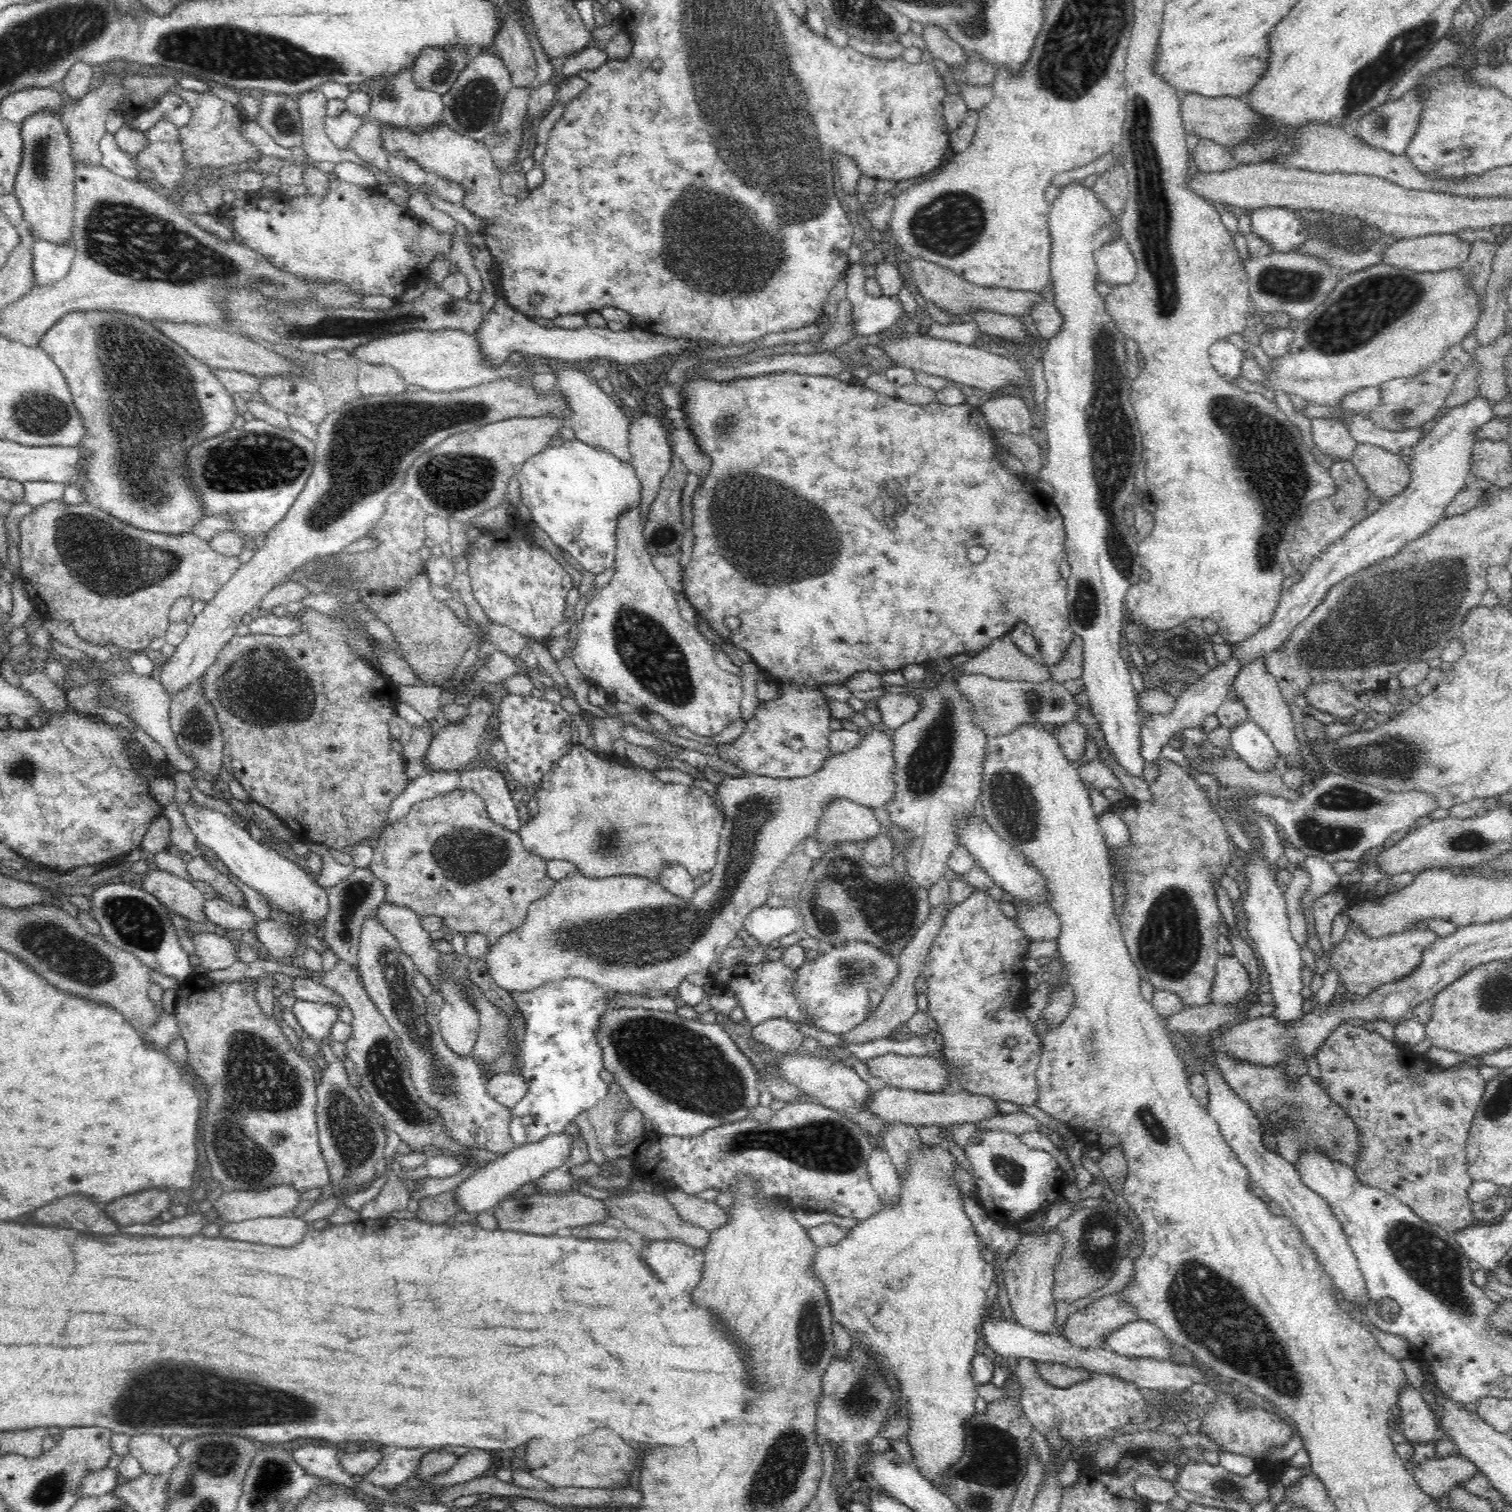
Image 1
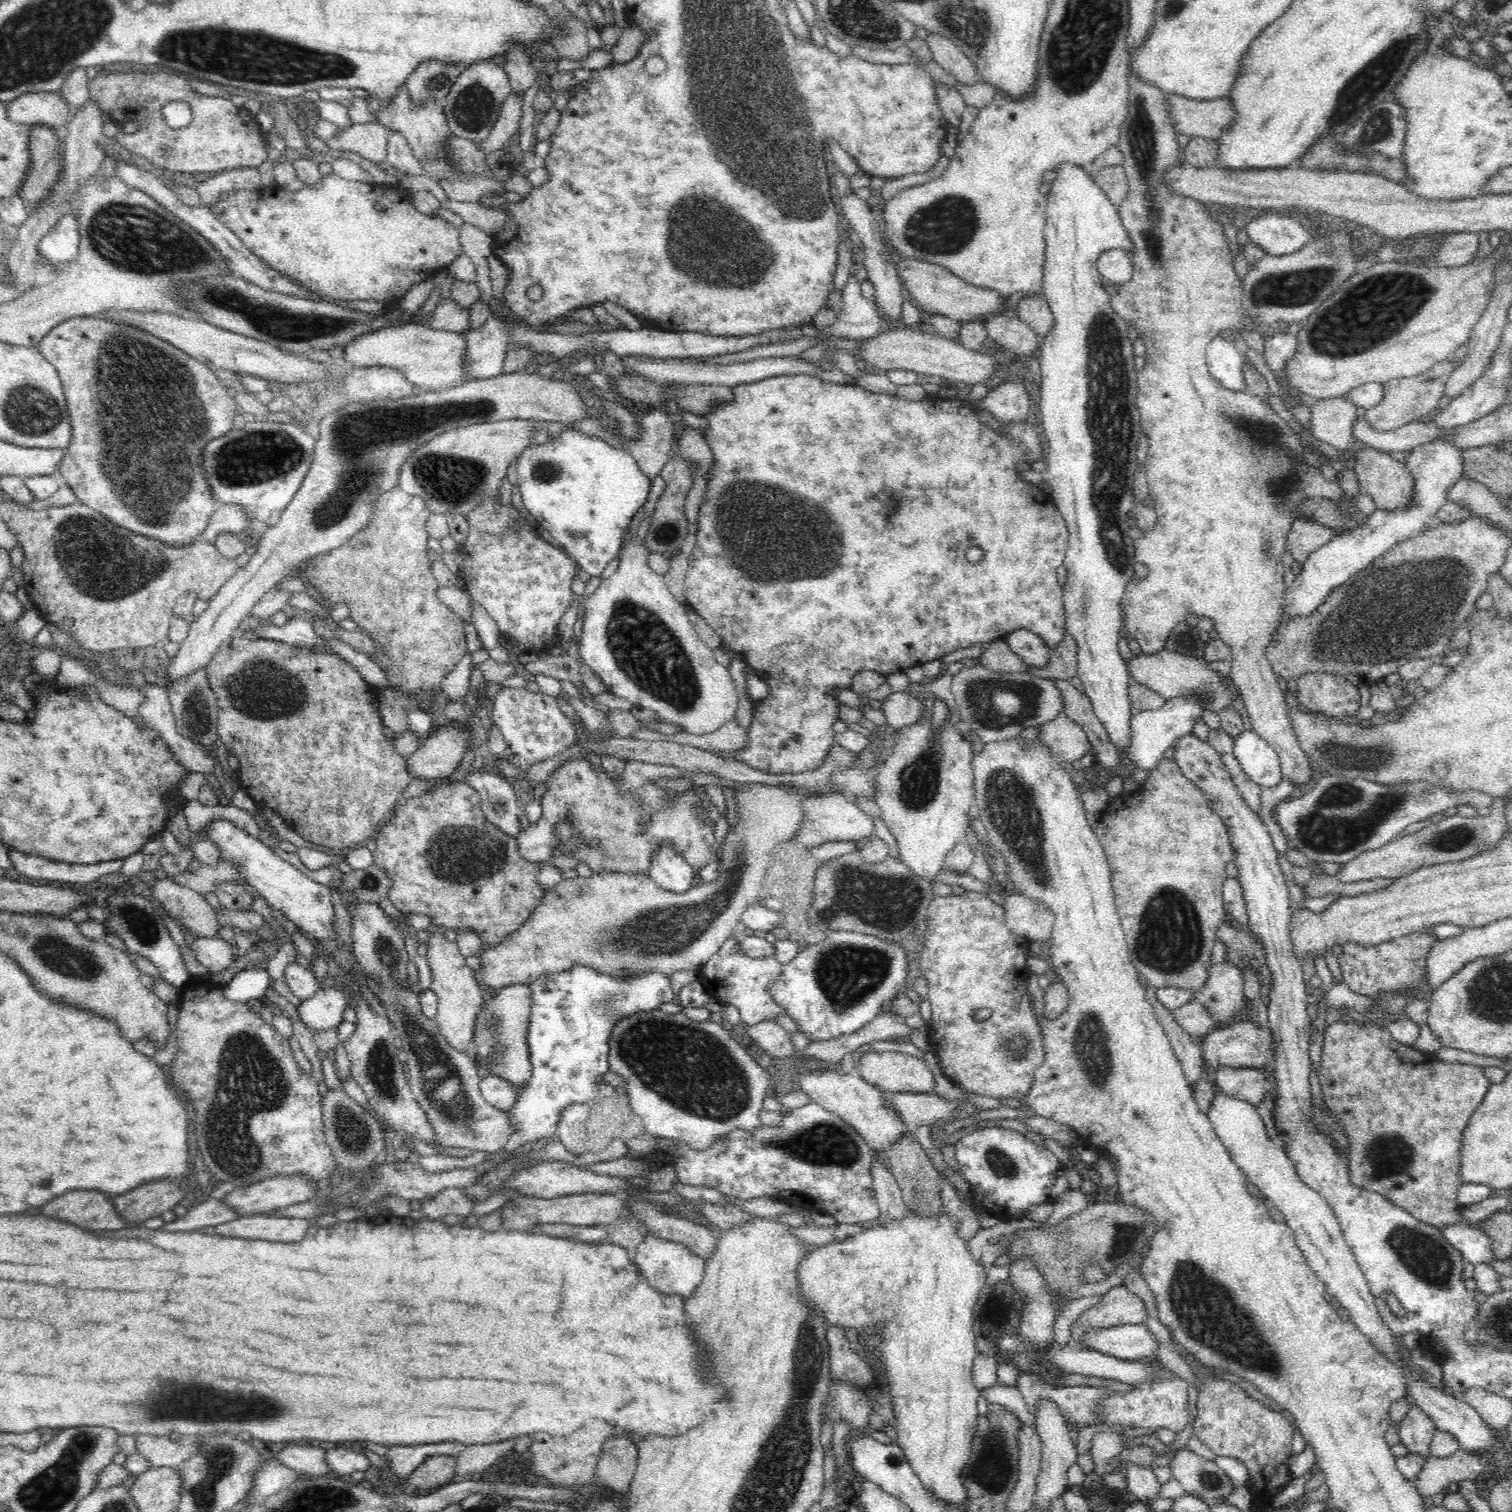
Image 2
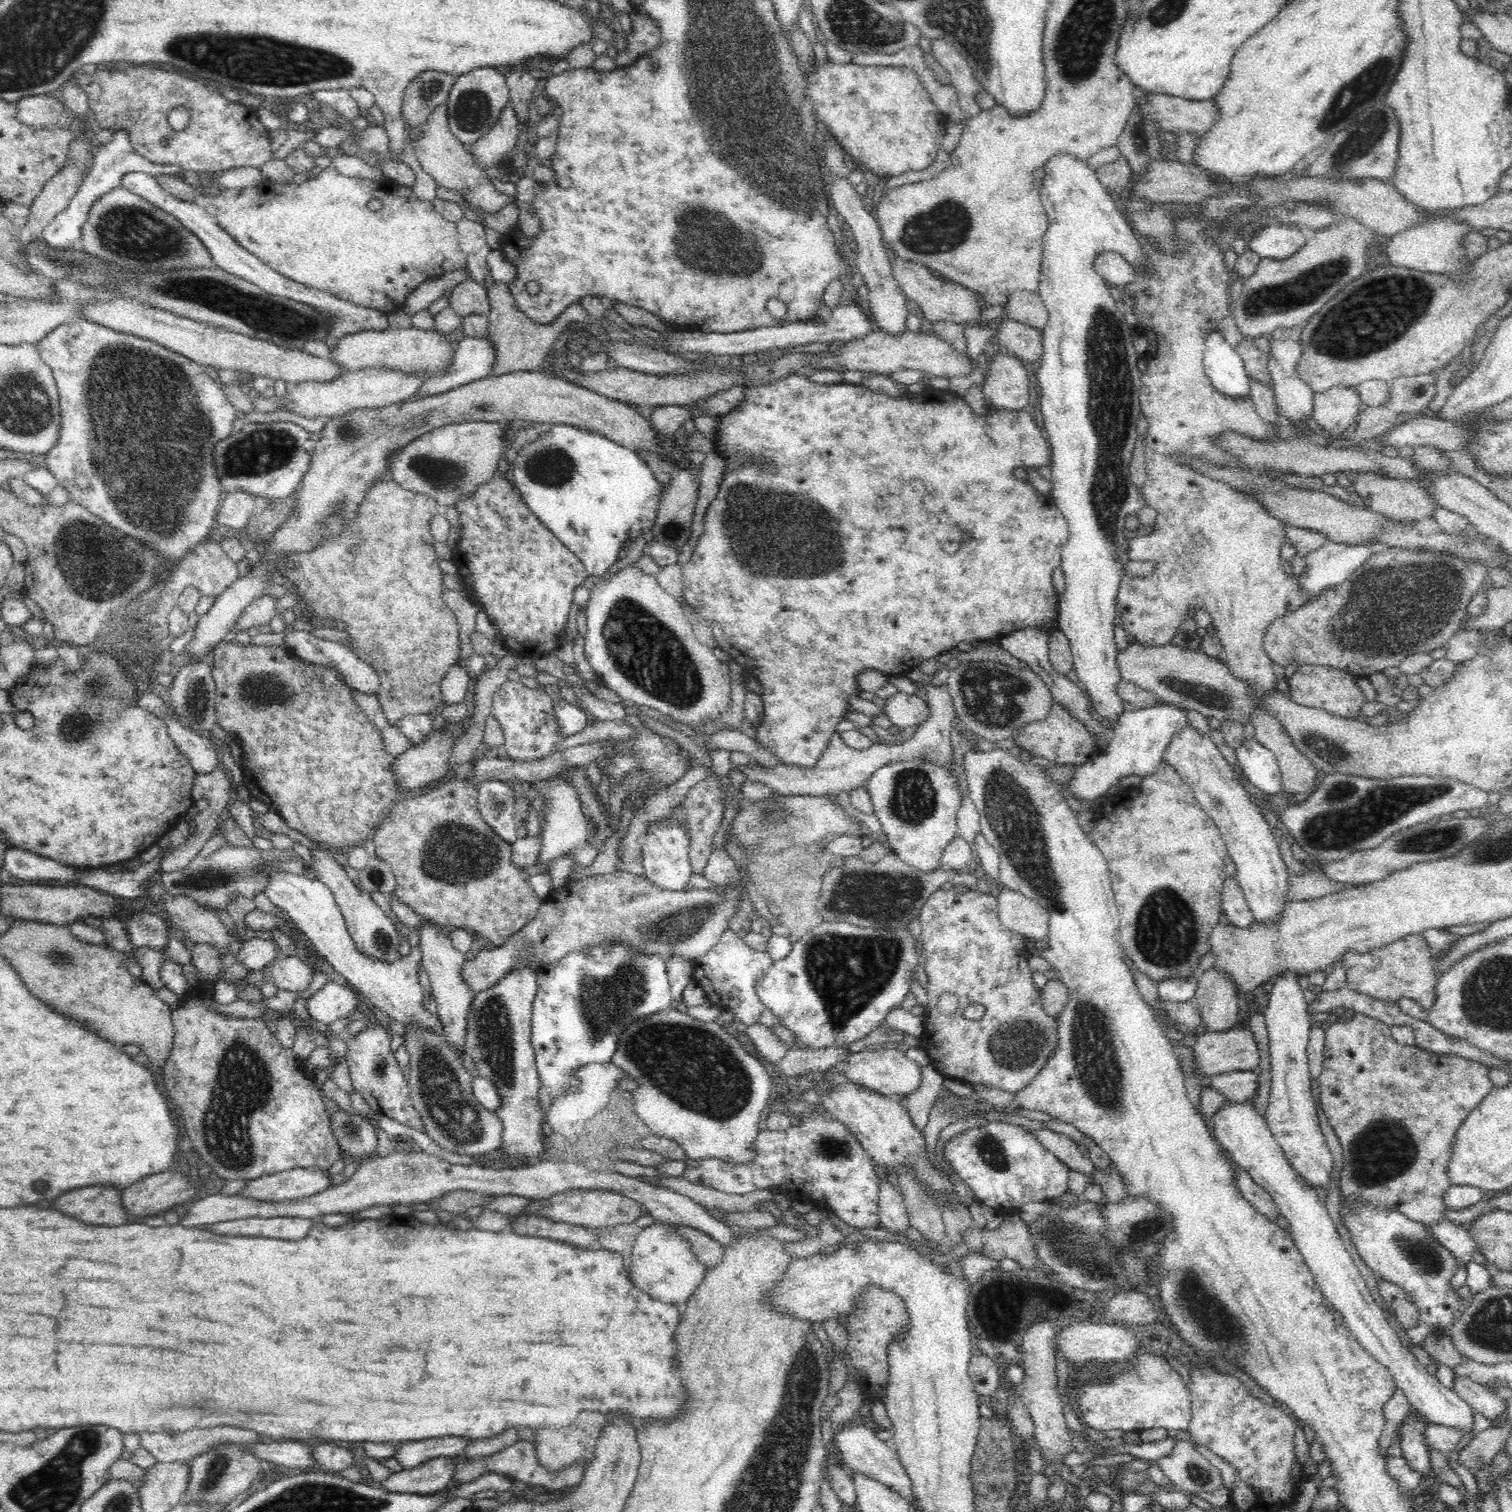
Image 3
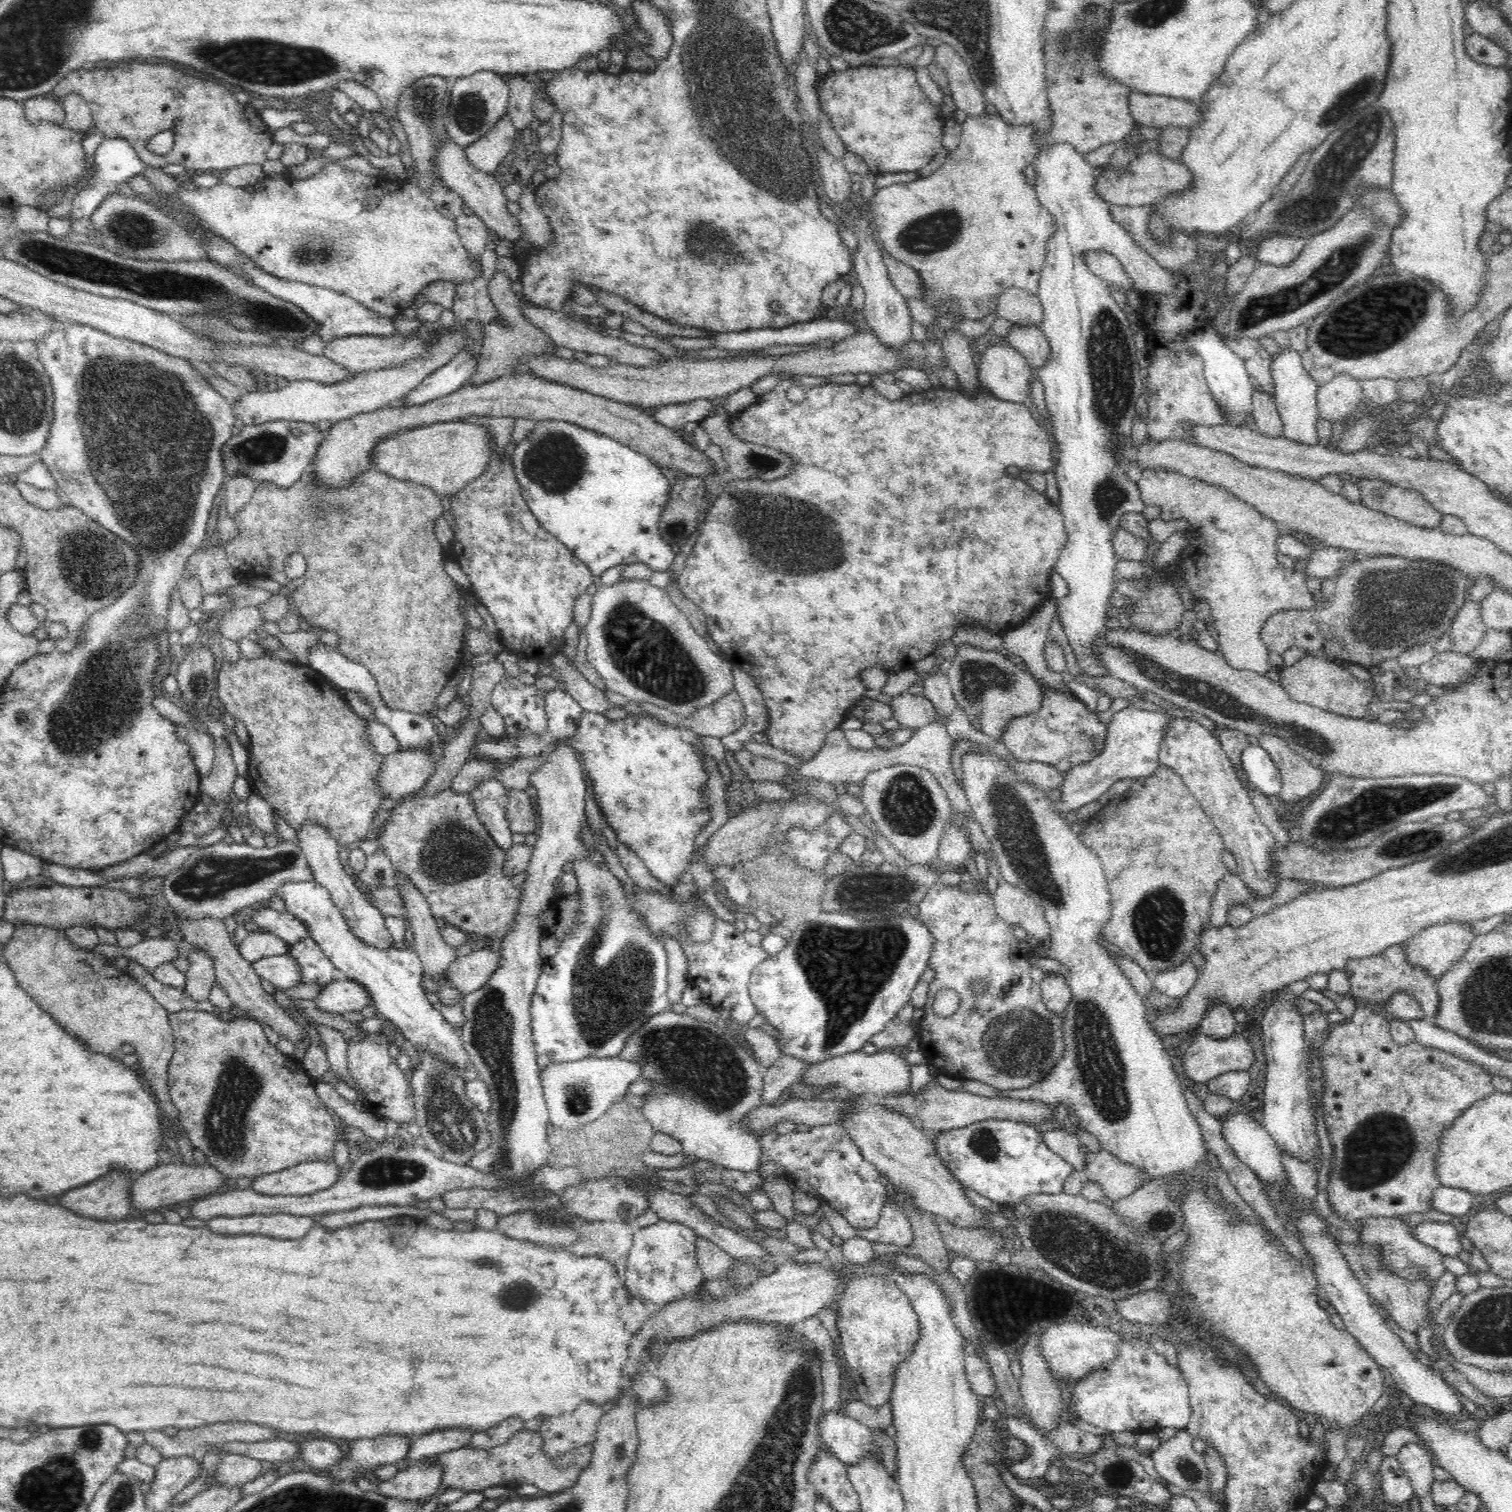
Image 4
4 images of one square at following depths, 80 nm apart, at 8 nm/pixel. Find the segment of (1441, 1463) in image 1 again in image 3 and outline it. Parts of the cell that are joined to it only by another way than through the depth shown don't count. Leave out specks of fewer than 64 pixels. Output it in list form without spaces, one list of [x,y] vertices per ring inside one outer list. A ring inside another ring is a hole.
[[[1506,1422],[1501,1427],[1500,1424],[1493,1423],[1463,1447],[1458,1455],[1458,1464],[1468,1468],[1471,1472],[1478,1470],[1484,1464],[1491,1464],[1492,1458],[1502,1450],[1506,1444],[1511,1426]]]

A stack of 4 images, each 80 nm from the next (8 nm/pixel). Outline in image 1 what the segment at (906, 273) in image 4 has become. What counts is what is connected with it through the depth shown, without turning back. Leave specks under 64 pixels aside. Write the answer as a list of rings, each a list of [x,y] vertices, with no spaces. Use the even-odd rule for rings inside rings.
[[[914,257],[909,262],[911,278],[916,285],[920,295],[926,302],[931,302],[945,313],[954,314],[957,320],[962,314],[978,312],[978,310],[990,310],[1000,314],[1008,314],[1019,318],[1021,315],[1030,315],[1032,310],[1040,304],[1055,302],[1055,295],[1050,294],[1050,298],[1042,292],[1014,291],[1006,287],[983,287],[974,283],[969,283],[961,276],[954,274],[950,269],[942,265],[928,262],[927,260]]]

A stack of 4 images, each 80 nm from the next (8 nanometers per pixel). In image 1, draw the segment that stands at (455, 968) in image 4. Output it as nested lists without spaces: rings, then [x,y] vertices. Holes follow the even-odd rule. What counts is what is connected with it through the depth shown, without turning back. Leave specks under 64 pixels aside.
[[[874,729],[871,732],[865,733],[861,736],[860,744],[857,744],[853,749],[848,749],[846,752],[838,754],[832,753],[821,764],[820,771],[814,772],[806,777],[798,778],[772,778],[768,776],[759,776],[750,773],[750,776],[742,776],[742,778],[731,778],[730,776],[722,777],[720,784],[715,784],[718,799],[722,803],[724,809],[724,822],[721,830],[720,845],[718,848],[718,857],[714,868],[711,870],[712,878],[704,883],[701,887],[696,889],[694,896],[690,900],[684,900],[679,896],[674,896],[668,892],[660,882],[644,878],[643,876],[622,875],[622,876],[608,876],[608,878],[588,878],[581,873],[575,874],[573,877],[565,877],[560,879],[550,892],[538,900],[530,903],[527,918],[520,928],[516,928],[503,934],[496,944],[490,946],[487,954],[484,957],[485,962],[489,968],[489,973],[498,986],[506,989],[507,991],[530,992],[542,984],[546,984],[548,980],[564,980],[564,978],[583,978],[584,980],[591,980],[595,982],[605,992],[620,992],[632,994],[642,994],[649,996],[662,996],[660,992],[672,992],[673,994],[679,989],[680,984],[684,982],[684,978],[688,974],[694,972],[706,972],[712,962],[714,962],[720,955],[730,947],[730,942],[738,936],[738,931],[743,930],[744,920],[747,915],[762,906],[767,901],[770,895],[769,880],[782,862],[786,861],[794,852],[801,849],[801,845],[809,837],[816,835],[823,818],[823,813],[829,803],[837,799],[847,799],[854,803],[871,807],[872,809],[882,808],[886,809],[895,798],[896,795],[896,782],[895,770],[896,759],[894,759],[894,741],[893,737],[889,737],[884,733]]]

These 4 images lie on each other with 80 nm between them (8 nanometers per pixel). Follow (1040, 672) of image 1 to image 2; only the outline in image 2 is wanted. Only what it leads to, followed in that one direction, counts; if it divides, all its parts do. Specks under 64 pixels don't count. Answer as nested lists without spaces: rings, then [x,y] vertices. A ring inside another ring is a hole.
[[[1004,638],[992,641],[976,659],[975,664],[992,672],[1019,672],[1020,674],[1023,672],[1026,674],[1030,670],[1030,665],[1010,649],[1010,645]]]

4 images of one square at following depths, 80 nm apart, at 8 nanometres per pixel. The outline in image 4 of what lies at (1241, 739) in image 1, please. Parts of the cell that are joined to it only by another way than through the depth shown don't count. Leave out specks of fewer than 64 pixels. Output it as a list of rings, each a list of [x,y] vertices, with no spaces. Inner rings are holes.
[[[1250,745],[1241,754],[1241,764],[1250,784],[1264,795],[1280,795],[1281,773],[1270,753],[1262,746]]]

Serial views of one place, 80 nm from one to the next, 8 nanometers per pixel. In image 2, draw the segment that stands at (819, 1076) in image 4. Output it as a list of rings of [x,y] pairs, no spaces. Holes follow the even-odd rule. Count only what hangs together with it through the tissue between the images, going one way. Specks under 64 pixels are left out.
[[[870,1052],[858,1060],[854,1072],[866,1082],[886,1093],[925,1093],[934,1090],[935,1080],[932,1069],[924,1058],[916,1058],[904,1052]]]

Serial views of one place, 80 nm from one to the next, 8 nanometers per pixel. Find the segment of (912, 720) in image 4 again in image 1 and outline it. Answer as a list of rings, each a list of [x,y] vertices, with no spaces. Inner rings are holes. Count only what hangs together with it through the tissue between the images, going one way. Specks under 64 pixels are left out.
[[[884,693],[872,705],[881,714],[881,722],[892,730],[912,720],[919,711],[918,699],[906,693]]]

